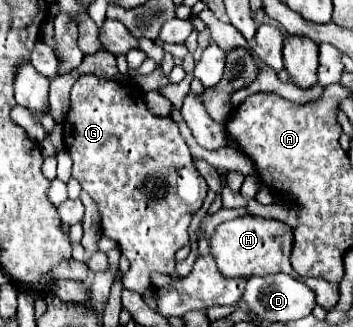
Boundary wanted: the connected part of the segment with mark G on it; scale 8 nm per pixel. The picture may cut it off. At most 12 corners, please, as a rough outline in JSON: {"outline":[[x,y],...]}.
{"outline":[[80,76],[64,144],[144,294],[208,194],[170,116]]}

